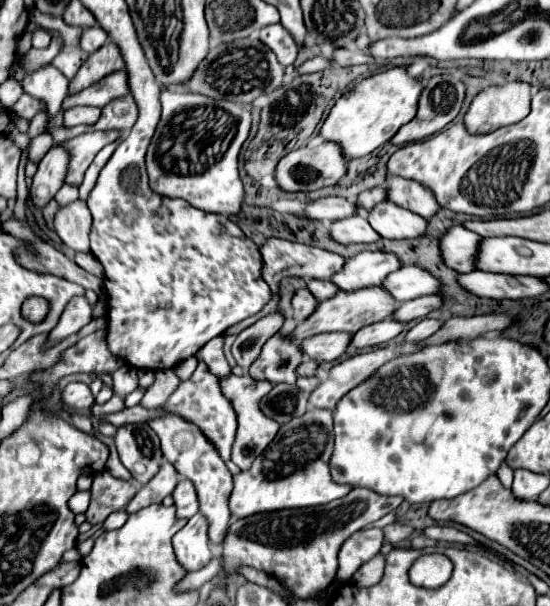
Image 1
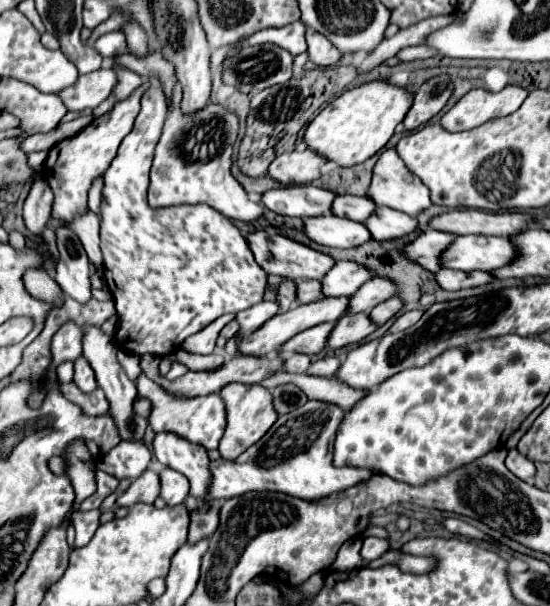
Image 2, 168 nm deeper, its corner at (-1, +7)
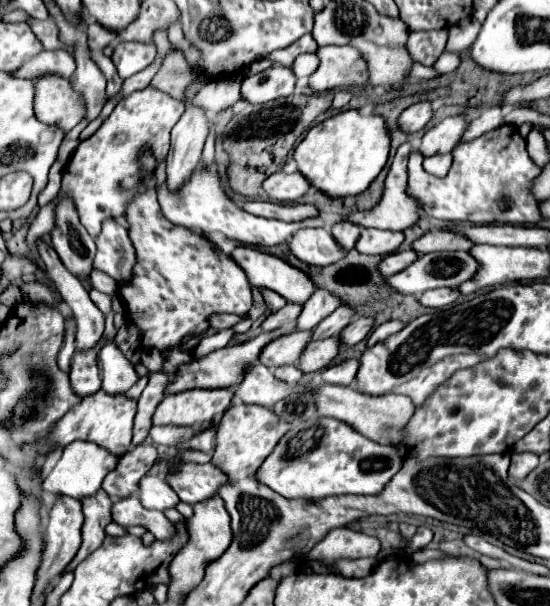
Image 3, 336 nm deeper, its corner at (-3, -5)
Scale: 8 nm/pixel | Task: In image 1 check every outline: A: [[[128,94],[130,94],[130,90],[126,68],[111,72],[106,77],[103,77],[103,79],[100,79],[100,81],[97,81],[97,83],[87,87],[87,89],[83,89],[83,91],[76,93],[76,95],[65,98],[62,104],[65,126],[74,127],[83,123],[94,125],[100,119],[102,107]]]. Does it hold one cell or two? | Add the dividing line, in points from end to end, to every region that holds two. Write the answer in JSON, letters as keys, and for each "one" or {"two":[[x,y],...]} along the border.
{"A":{"two":[[101,108],[99,106],[81,104],[66,108],[63,111]]}}

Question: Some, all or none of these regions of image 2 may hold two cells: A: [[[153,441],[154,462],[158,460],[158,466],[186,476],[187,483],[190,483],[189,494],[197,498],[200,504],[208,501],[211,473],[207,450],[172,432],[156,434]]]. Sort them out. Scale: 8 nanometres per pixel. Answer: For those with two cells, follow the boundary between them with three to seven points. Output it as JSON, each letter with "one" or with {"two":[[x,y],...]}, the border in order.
{"A":"one"}

